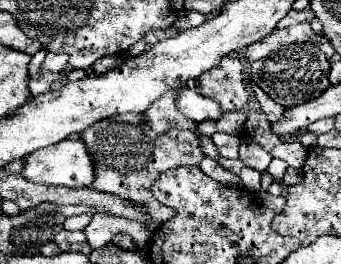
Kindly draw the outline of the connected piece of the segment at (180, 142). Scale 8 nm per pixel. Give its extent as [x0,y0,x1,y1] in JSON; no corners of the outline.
[80,114,204,224]

